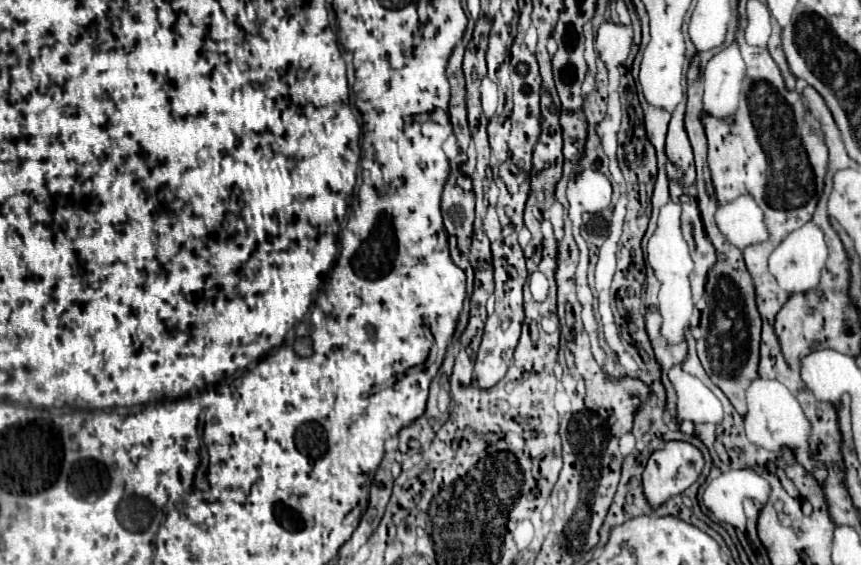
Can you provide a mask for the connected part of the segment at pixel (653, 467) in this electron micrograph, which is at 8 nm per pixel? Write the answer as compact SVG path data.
M665 441L661 449L657 449L649 461L647 461L647 467L642 474L642 486L643 492L647 495L649 503L653 507L661 505L666 502L671 495L683 493L687 487L690 487L697 481L697 477L701 475L701 469L705 465L705 459L703 459L703 453L687 443L687 441Z

